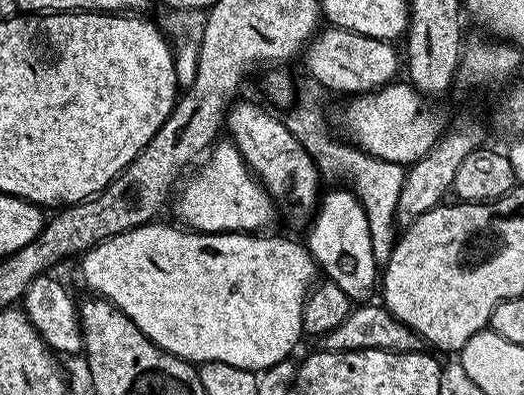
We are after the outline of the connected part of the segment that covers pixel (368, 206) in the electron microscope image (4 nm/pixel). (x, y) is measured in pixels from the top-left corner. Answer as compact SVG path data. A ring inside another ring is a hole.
M309 75L298 78L296 100L284 116L286 126L294 132L294 137L306 153L314 159L316 167L324 178L339 179L362 204L369 222L369 233L372 239L373 255L377 261L386 261L397 243L397 225L395 213L401 187L404 186L406 168L402 165L389 163L387 160L377 159L368 155L358 146L339 141L328 129L329 121L321 101L327 90Z

